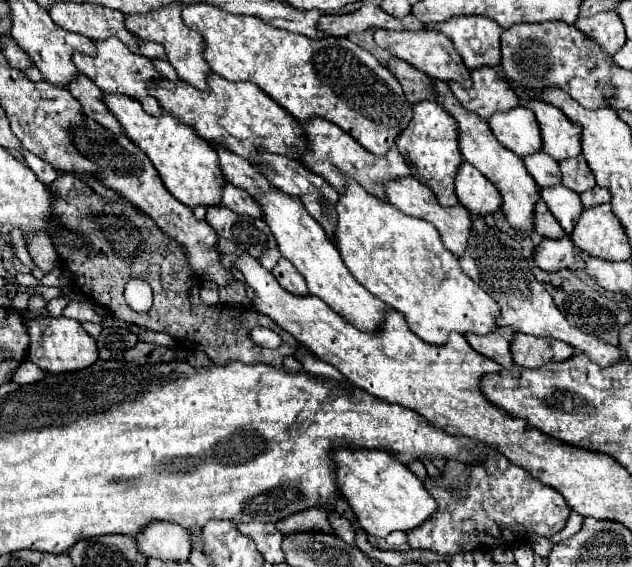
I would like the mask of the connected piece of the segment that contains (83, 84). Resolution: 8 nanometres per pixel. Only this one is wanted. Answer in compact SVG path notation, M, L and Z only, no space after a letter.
M79 74L77 78L73 78L67 86L71 90L71 94L81 102L85 116L93 118L97 124L113 130L115 134L123 134L121 124L117 124L117 118L113 118L113 114L109 114L105 102L101 102L103 92L83 74Z

